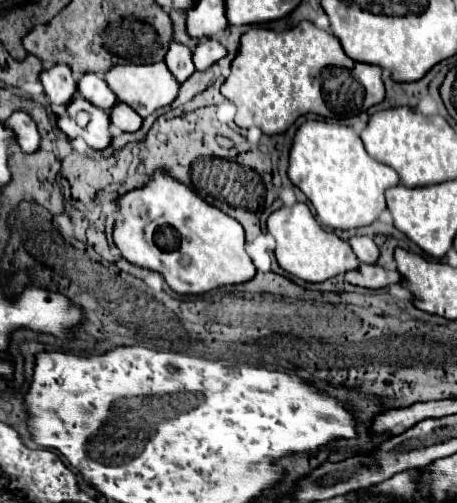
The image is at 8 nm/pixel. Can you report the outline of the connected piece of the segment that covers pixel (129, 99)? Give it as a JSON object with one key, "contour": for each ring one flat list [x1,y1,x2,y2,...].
{"contour":[[157,62,157,64,125,64,125,66,113,66,105,72,105,82,107,86,113,90,113,94,117,96,119,102,131,106,141,118,153,114,157,108,167,106,175,100,177,90,179,90,179,82,169,76,169,70,165,66,165,62]]}

